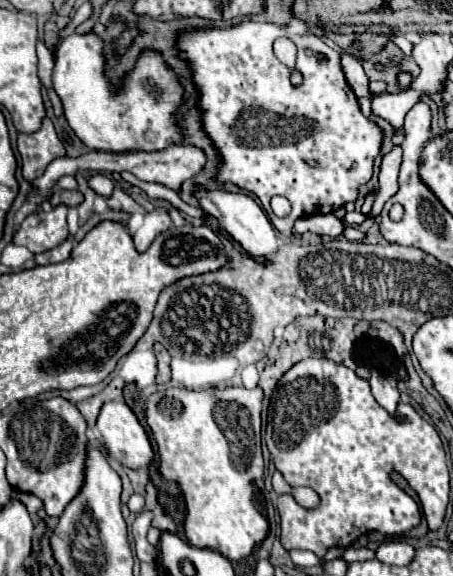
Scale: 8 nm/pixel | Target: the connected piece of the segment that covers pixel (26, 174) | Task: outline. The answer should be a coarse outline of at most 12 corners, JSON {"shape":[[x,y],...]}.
{"shape":[[53,122],[19,134],[23,178],[33,182],[65,154]]}

